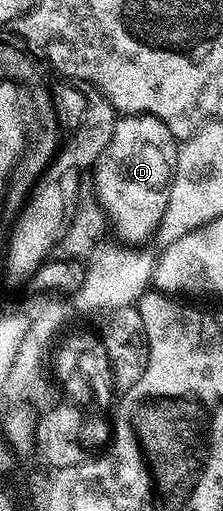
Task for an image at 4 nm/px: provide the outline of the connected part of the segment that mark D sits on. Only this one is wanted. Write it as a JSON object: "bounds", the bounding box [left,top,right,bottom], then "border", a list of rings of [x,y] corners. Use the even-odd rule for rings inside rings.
{"bounds":[90,114,177,246],"border":[[[141,114],[121,115],[117,119],[114,134],[110,134],[110,144],[106,146],[106,150],[102,150],[90,172],[96,200],[108,219],[111,231],[116,231],[117,241],[128,246],[140,246],[151,232],[155,233],[159,229],[166,210],[168,190],[172,187],[172,174],[176,170],[177,151],[176,137],[170,134],[170,130],[166,130],[166,126],[158,118]]]}

